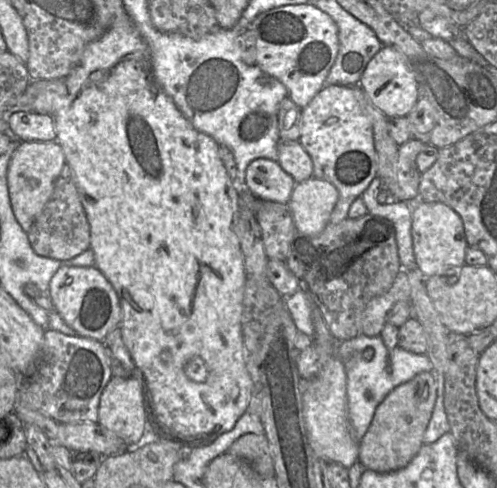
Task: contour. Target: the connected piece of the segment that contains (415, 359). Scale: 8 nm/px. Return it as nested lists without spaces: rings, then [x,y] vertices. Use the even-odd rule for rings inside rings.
[[[360,334],[350,340],[336,342],[336,356],[345,364],[348,420],[352,435],[358,443],[368,431],[377,406],[395,387],[412,380],[421,372],[433,371],[433,365],[426,354],[414,354],[400,346],[390,350],[380,335],[368,337]],[[367,348],[374,350],[374,356],[370,361],[362,357],[362,352]]]

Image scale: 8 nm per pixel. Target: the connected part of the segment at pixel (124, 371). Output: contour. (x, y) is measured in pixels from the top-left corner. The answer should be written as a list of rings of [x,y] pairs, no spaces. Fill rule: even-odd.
[[[120,326],[112,329],[101,341],[112,370],[112,376],[128,378],[136,376],[136,367],[126,347]]]

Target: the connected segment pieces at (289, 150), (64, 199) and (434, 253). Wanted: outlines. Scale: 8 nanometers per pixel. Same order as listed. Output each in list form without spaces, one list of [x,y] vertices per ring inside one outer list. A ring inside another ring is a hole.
[[[299,140],[279,141],[277,162],[296,183],[313,176],[313,162]]]
[[[68,165],[61,170],[50,199],[35,219],[27,236],[36,254],[59,261],[68,261],[90,248],[90,226]]]
[[[420,201],[412,210],[411,236],[416,266],[424,279],[451,267],[465,265],[468,243],[461,217],[441,202]]]

